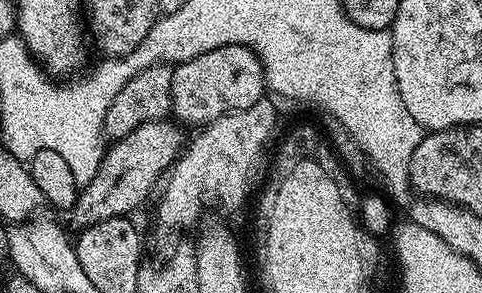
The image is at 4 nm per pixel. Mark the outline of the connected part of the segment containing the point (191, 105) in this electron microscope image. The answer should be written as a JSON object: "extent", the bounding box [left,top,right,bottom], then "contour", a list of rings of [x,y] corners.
{"extent":[170,45,265,127],"contour":[[[222,45],[188,61],[178,62],[171,70],[171,77],[170,112],[174,120],[184,126],[203,127],[218,116],[251,107],[265,93],[263,64],[247,45]]]}

